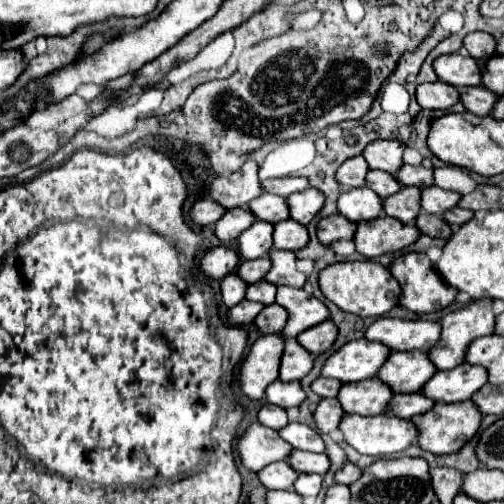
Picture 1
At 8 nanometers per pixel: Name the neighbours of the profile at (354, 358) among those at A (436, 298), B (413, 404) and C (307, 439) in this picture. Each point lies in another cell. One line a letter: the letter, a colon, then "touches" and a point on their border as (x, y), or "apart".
A: apart
B: apart
C: apart

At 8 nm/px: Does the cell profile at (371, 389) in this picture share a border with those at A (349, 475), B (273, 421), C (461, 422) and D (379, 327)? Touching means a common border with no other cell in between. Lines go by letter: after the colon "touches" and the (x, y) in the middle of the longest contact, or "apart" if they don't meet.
A: apart
B: apart
C: apart
D: apart

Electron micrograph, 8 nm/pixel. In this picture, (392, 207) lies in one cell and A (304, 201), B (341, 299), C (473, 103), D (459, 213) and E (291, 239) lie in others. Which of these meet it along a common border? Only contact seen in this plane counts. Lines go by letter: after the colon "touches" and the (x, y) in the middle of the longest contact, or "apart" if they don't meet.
A: apart
B: apart
C: apart
D: apart
E: apart

